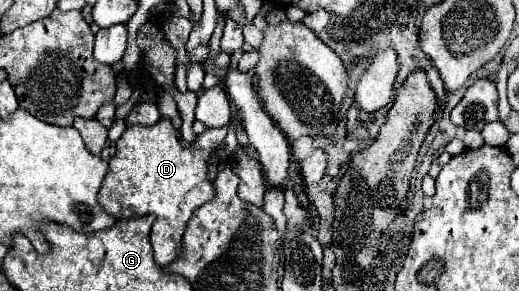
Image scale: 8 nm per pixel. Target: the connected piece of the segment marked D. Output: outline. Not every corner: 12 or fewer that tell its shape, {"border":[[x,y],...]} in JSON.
{"border":[[172,121],[128,127],[98,201],[156,215],[156,263],[182,255],[192,213],[216,195],[208,157],[228,127],[182,147]]}

